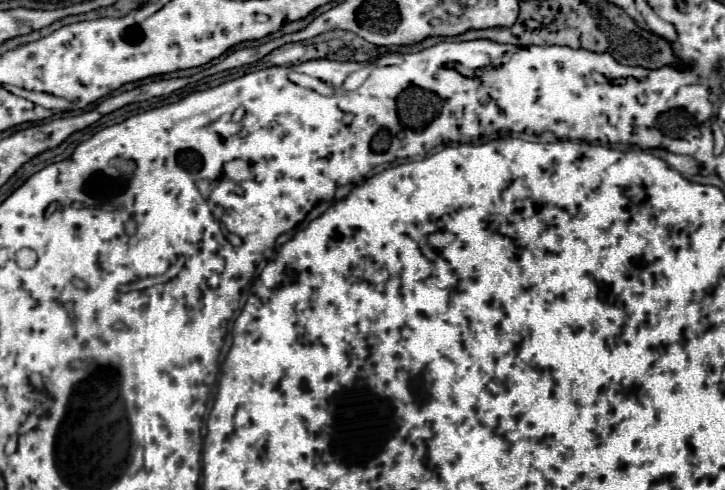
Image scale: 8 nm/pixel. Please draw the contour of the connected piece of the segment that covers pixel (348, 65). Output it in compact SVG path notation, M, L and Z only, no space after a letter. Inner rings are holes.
M314 59L304 63L300 66L292 66L294 70L298 68L298 72L306 72L312 78L318 78L326 84L332 86L340 86L346 76L352 72L352 62L338 62L328 59Z

